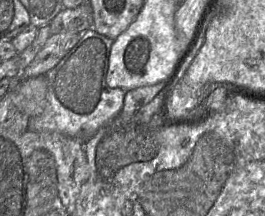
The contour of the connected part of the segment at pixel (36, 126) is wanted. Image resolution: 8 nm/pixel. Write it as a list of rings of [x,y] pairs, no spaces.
[[[93,27],[81,34],[79,42],[55,67],[45,73],[47,106],[42,114],[30,117],[28,130],[60,132],[70,137],[88,139],[121,113],[126,91],[122,88],[111,88],[106,83],[113,41]]]

